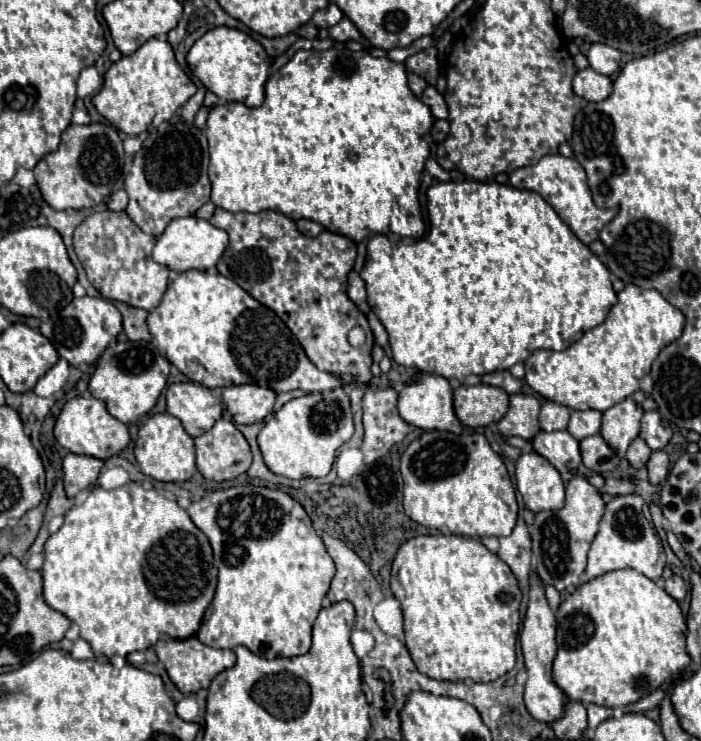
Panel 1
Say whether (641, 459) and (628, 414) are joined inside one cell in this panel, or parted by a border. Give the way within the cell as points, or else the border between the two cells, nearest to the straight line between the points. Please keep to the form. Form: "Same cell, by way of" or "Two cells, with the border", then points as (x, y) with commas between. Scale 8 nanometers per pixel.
Two cells, with the border (625, 458), (626, 451), (628, 450), (630, 443), (632, 443), (632, 441), (634, 441), (634, 439), (636, 439), (636, 437), (639, 436)

